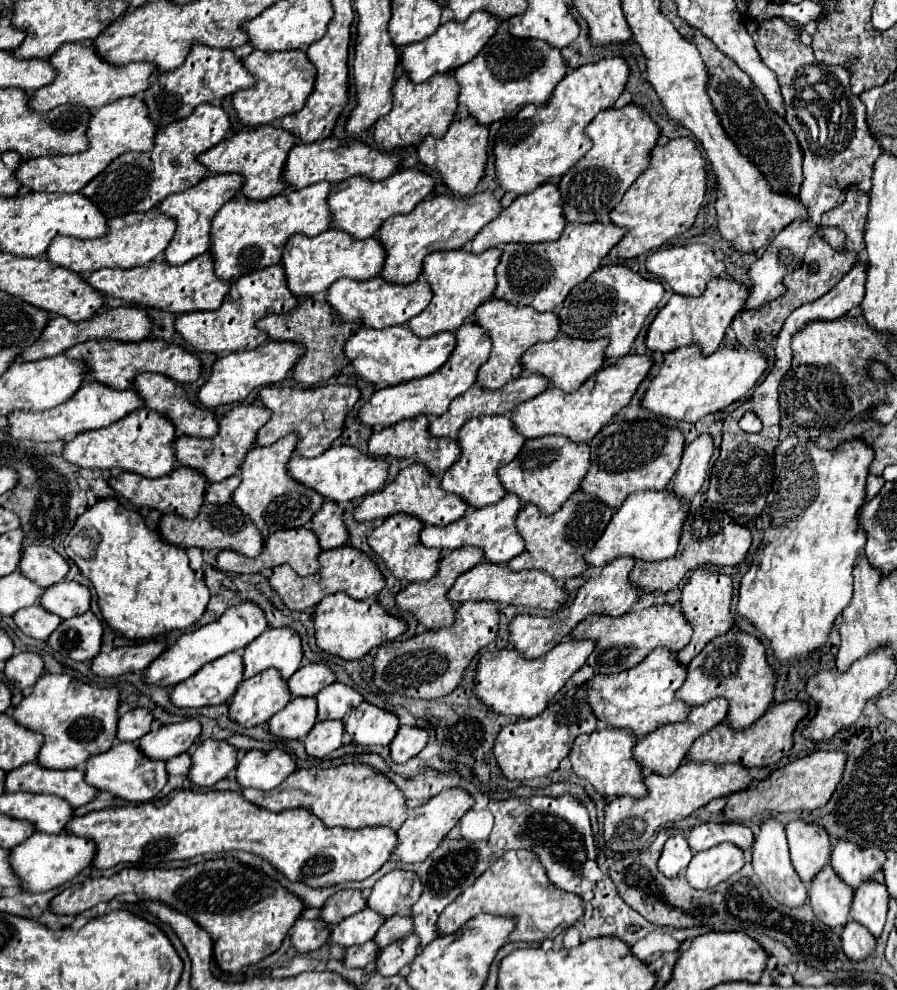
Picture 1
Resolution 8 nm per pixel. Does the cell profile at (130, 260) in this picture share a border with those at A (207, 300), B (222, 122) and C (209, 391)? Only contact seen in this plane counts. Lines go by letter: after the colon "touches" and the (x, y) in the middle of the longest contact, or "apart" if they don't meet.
A: touches (123, 268)
B: touches (131, 213)
C: apart

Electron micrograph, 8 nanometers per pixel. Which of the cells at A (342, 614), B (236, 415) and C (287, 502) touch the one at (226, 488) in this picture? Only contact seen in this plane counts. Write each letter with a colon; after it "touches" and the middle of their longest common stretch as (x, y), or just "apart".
A: apart
B: touches (222, 479)
C: touches (236, 488)

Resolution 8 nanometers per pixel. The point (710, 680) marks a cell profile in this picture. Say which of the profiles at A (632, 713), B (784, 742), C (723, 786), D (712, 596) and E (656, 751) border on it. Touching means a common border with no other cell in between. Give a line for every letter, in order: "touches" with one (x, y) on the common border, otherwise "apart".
A: touches (680, 687)
B: touches (749, 725)
C: apart
D: touches (706, 644)
E: touches (713, 699)

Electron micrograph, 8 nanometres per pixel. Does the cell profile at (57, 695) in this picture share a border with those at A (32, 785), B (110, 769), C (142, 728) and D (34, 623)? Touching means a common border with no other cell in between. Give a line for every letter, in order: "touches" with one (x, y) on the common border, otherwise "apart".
A: touches (57, 769)
B: touches (99, 753)
C: touches (116, 729)
D: apart

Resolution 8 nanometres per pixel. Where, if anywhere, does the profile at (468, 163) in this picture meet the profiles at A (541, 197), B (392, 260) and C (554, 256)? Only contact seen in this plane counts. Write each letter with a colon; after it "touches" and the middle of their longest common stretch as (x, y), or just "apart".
A: apart
B: touches (464, 196)
C: apart

